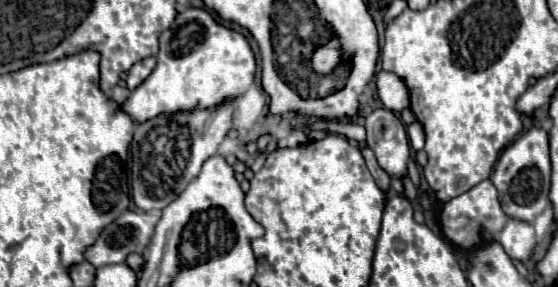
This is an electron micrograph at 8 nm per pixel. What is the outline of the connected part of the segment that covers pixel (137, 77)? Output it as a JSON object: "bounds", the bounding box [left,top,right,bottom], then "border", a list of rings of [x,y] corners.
{"bounds":[126,58,156,90],"border":[[[144,58],[142,62],[136,62],[136,64],[128,70],[128,78],[126,78],[128,90],[138,88],[138,86],[150,76],[150,72],[154,70],[154,66],[156,66],[156,58]]]}

